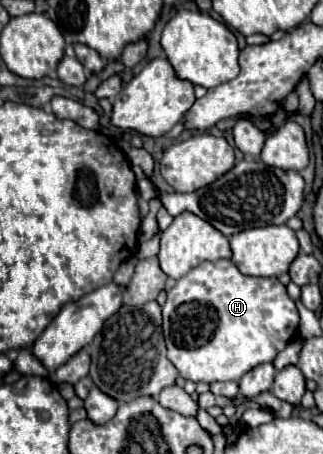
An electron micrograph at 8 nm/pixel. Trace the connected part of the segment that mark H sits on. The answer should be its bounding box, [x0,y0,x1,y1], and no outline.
[162,259,298,381]

